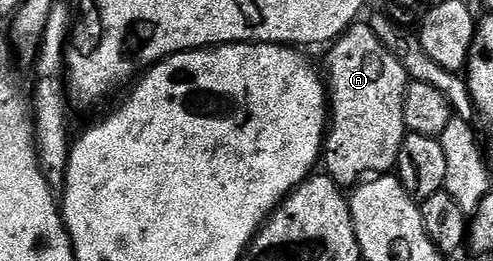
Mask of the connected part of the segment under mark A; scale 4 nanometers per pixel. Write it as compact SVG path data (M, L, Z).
M355 24L350 27L349 31L337 39L329 47L330 55L326 58L326 70L328 75L328 90L332 95L332 125L329 127L324 143L324 170L330 175L330 179L343 188L353 188L358 185L359 181L365 179L367 176L381 176L389 174L397 167L398 158L402 155L402 146L406 143L407 128L406 128L406 88L408 79L406 77L406 70L400 64L400 60L396 60L396 56L386 47L378 37L374 35L373 25Z

